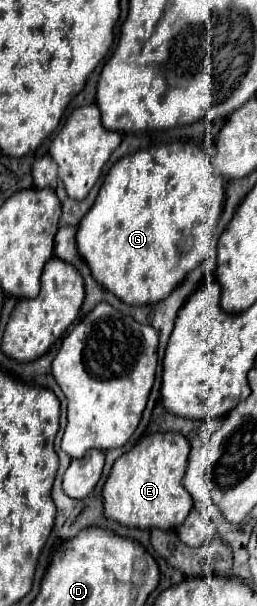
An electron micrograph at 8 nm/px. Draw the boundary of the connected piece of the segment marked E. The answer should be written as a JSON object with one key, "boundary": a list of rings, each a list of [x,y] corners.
{"boundary":[[[157,432],[141,438],[141,442],[125,452],[113,466],[105,486],[103,504],[105,518],[129,526],[129,528],[159,528],[175,530],[185,522],[189,510],[193,508],[193,498],[183,486],[183,476],[187,468],[189,442],[175,432]]]}

